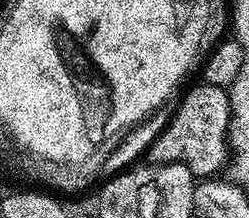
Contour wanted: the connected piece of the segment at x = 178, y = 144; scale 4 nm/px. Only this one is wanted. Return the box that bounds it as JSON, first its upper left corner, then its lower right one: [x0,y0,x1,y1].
[147,82,231,178]

